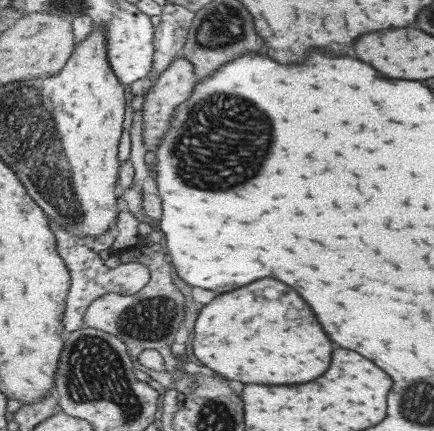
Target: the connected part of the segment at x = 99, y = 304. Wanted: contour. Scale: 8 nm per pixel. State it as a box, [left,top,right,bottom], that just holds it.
[82,244,186,370]

